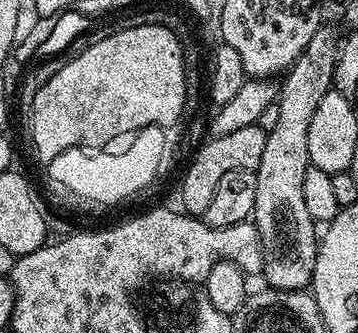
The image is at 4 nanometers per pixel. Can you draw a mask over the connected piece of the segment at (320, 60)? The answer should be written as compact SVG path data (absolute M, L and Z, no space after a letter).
M322 24L307 48L293 63L284 76L284 83L280 84L277 92L279 105L279 118L275 129L267 132L267 146L263 148L263 157L255 168L257 172L257 185L255 188L255 209L253 210L252 223L257 227L265 253L265 266L263 279L266 279L270 288L278 291L299 291L308 288L313 282L313 270L317 260L317 244L319 242L319 227L314 223L311 213L307 213L307 205L303 201L303 173L310 167L309 154L307 153L307 133L311 126L311 117L318 107L319 101L329 90L332 90L335 61L339 34L329 26Z

